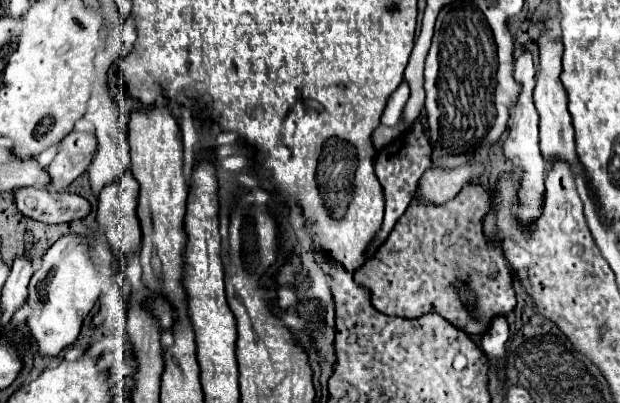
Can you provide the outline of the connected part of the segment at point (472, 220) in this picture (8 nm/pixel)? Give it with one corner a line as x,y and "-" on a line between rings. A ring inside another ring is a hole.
480,183
466,185
454,199
442,205
412,199
388,241
378,249
374,259
366,261
354,271
354,279
370,289
372,305
384,315
422,317
426,313
438,313
464,333
482,337
490,329
492,319
500,315
508,317
516,307
512,269
502,253
500,243
492,241
484,231
484,215
490,211
490,205
492,193

